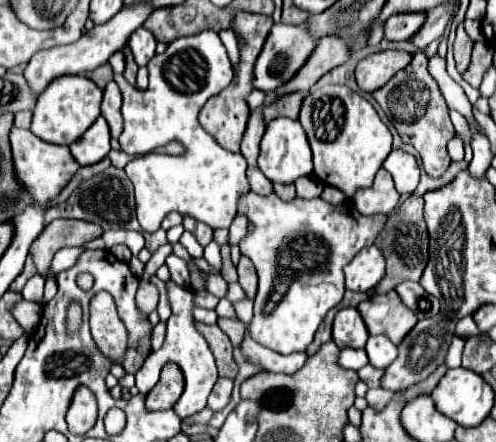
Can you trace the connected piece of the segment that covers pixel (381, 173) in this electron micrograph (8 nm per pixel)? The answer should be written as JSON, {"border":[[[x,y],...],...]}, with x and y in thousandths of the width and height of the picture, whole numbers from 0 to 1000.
{"border":[[[762,382],[750,423],[722,428],[710,446],[710,459],[730,486],[782,486],[802,464],[802,450],[806,441],[794,428],[786,391],[778,391],[778,382]]]}

